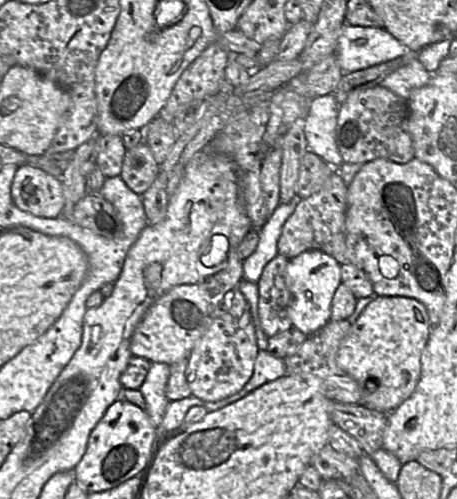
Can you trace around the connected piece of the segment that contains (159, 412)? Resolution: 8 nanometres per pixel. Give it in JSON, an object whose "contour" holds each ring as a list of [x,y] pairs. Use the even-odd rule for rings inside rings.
{"contour":[[[152,362],[147,376],[139,388],[146,401],[146,412],[157,428],[161,426],[170,402],[166,396],[169,376],[170,366],[168,364]]]}

